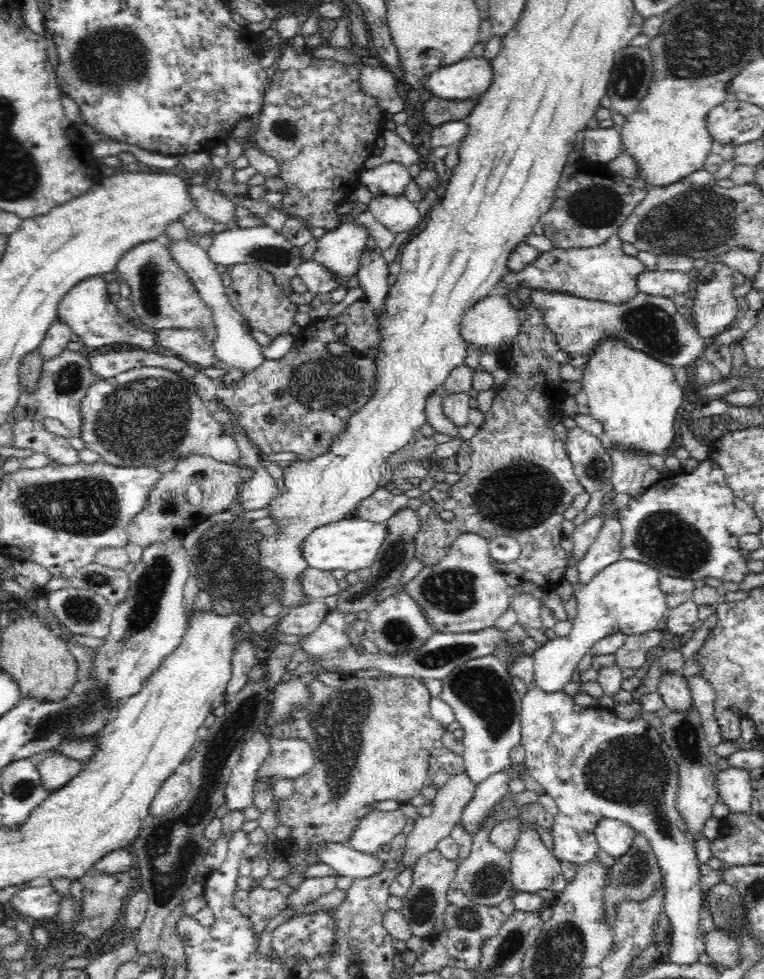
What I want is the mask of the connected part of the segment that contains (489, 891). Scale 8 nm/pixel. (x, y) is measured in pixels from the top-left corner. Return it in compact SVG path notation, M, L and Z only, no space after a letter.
M506 792L500 802L496 802L493 810L490 810L488 818L484 818L480 830L476 830L476 834L473 835L473 842L468 858L459 864L457 868L455 879L460 884L461 889L468 898L471 898L478 904L484 904L486 906L498 906L500 902L508 898L508 892L512 890L511 883L511 856L509 853L501 851L497 846L494 846L488 838L489 832L493 826L500 822L501 816L514 804L513 795L510 792Z

